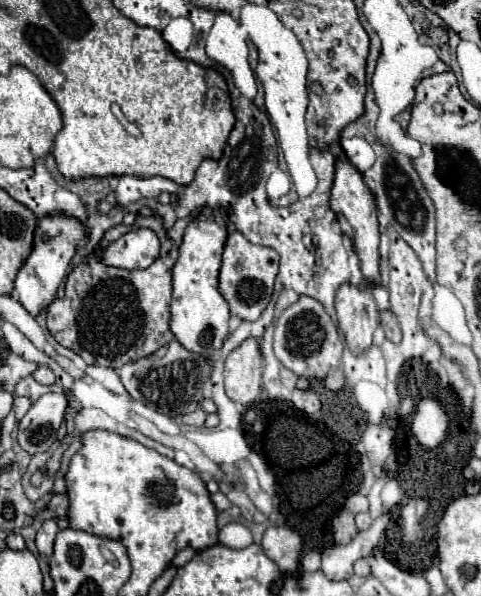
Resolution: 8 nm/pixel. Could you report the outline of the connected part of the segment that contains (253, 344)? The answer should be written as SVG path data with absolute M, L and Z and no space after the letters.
M255 338L243 340L225 360L227 396L241 404L251 404L261 392L261 352Z

